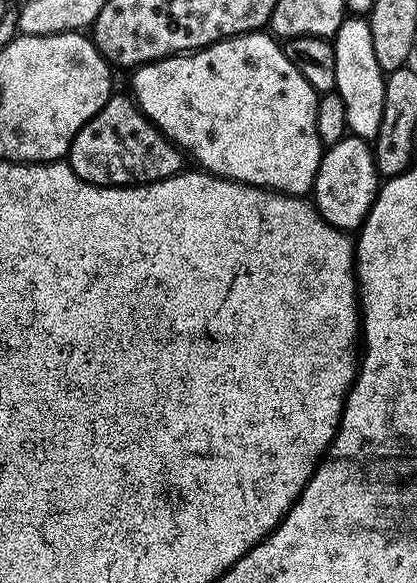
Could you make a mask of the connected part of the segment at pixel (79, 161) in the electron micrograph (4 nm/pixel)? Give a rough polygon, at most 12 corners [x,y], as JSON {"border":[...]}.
{"border":[[113,94],[65,157],[102,188],[184,171],[185,153]]}

